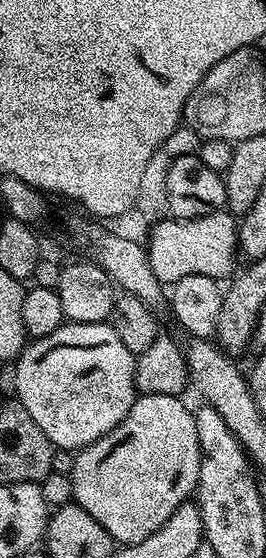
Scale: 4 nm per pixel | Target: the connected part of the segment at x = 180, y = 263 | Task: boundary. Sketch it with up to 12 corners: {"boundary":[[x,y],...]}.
{"boundary":[[228,211],[157,221],[147,236],[165,287],[228,278],[239,257]]}

